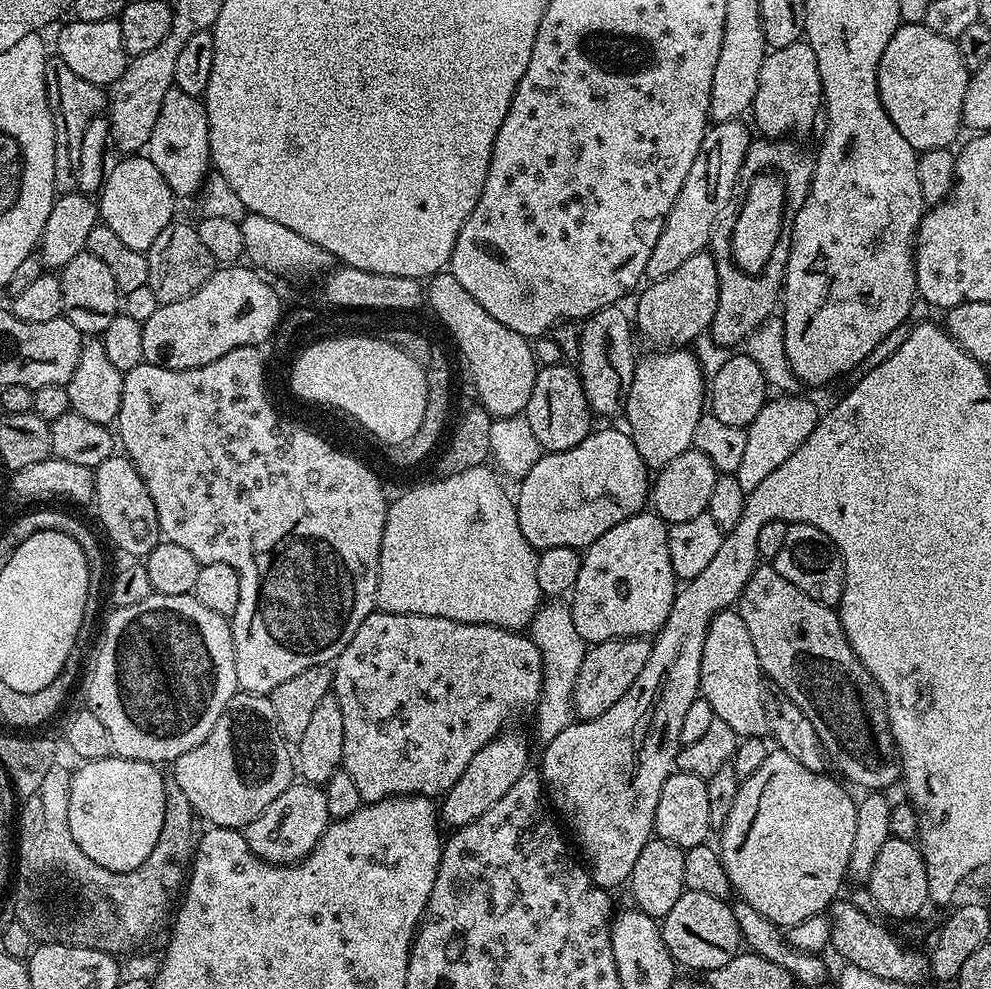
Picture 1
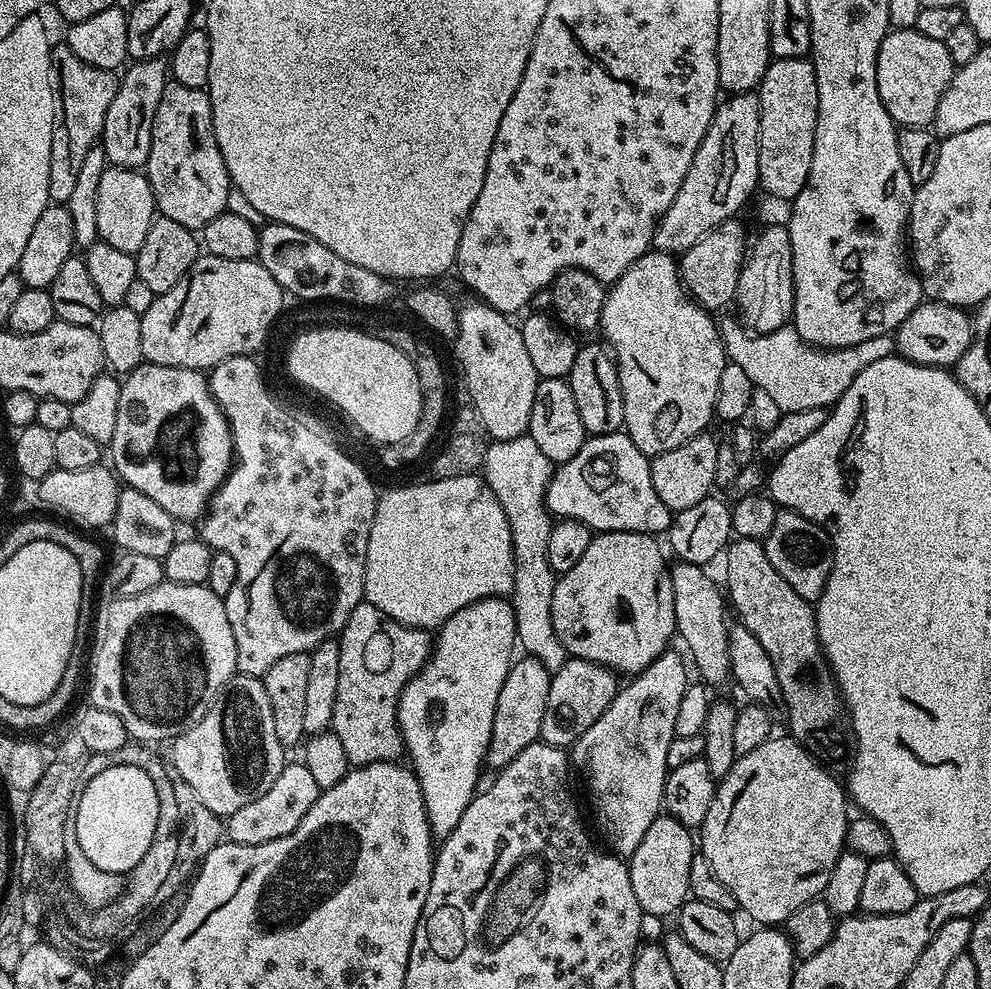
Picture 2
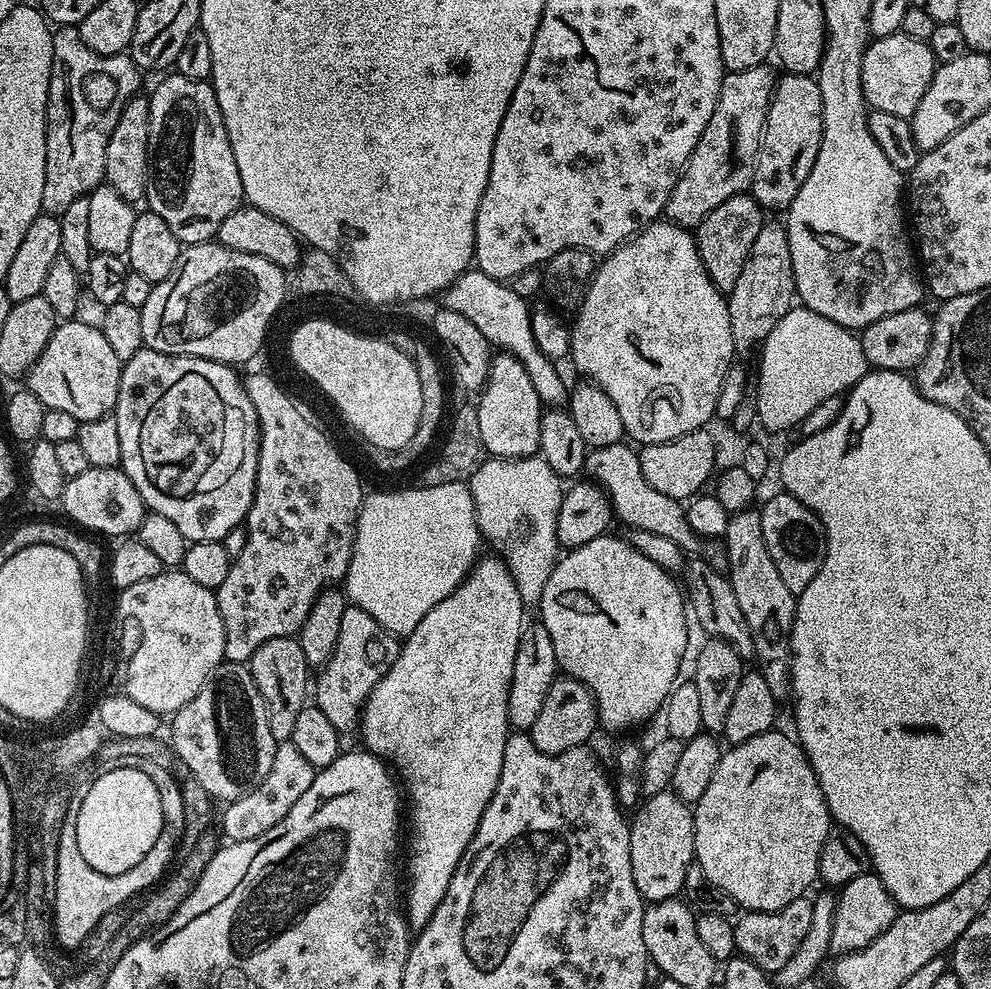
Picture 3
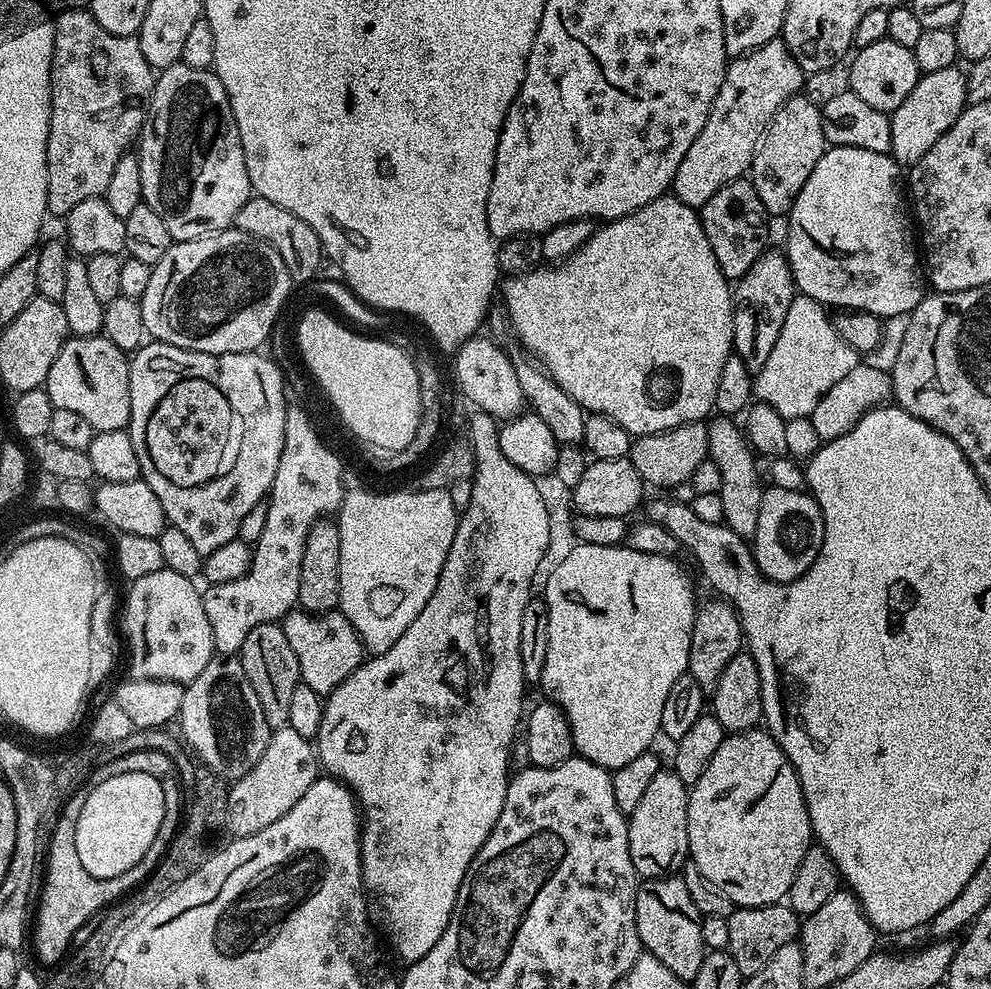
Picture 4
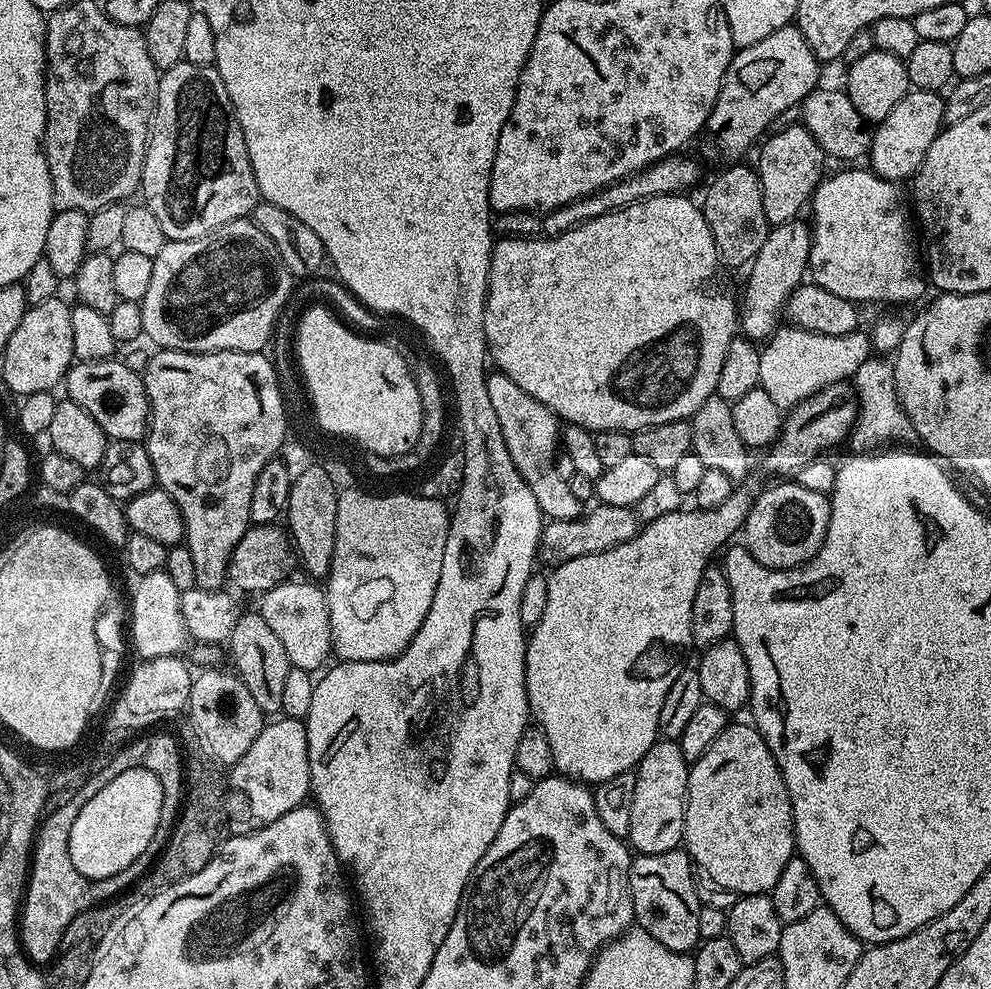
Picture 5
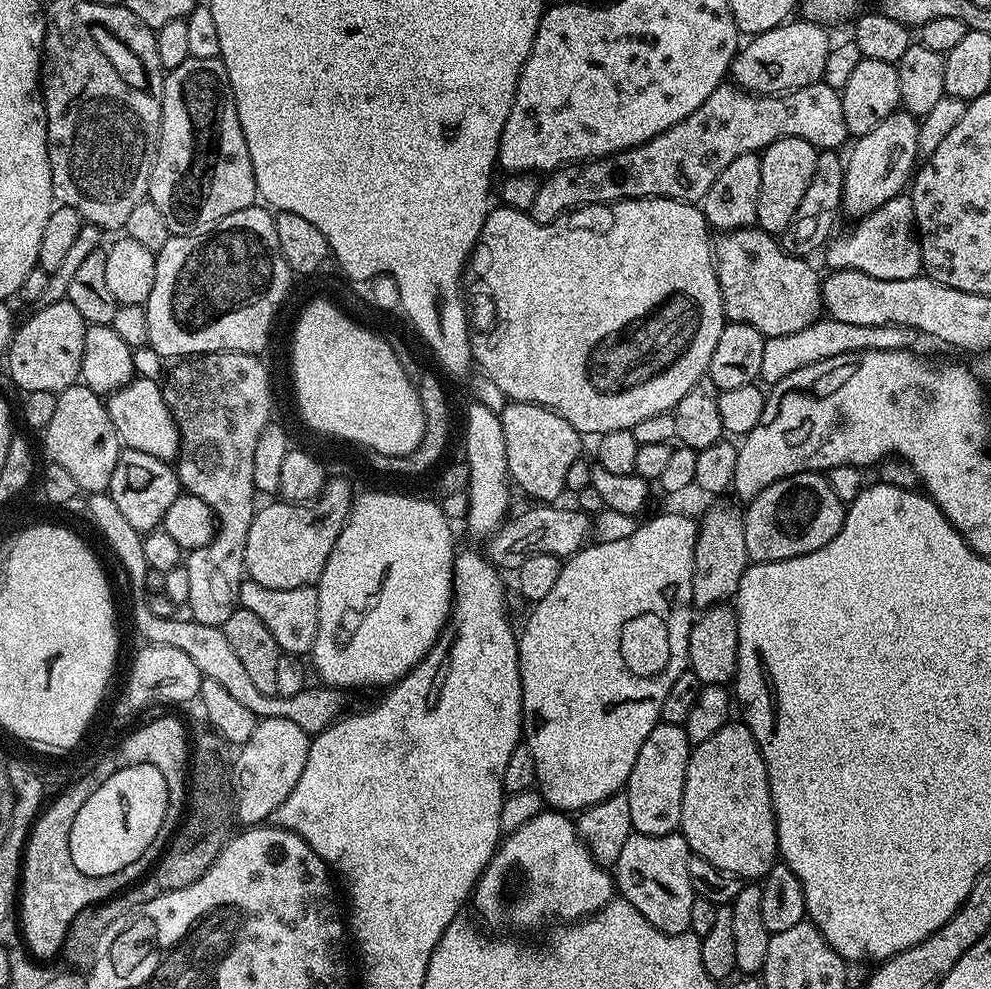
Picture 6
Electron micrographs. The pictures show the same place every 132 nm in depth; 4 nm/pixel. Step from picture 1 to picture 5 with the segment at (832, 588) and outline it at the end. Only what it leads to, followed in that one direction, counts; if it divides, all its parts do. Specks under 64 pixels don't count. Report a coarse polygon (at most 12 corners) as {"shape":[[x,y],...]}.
{"shape":[[795,482],[757,495],[743,547],[769,570],[822,546],[829,497]]}

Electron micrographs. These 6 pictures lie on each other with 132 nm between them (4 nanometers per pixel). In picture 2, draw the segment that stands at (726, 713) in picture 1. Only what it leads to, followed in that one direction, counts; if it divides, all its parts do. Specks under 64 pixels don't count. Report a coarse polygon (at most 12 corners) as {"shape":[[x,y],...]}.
{"shape":[[699,564],[670,571],[676,630],[699,679],[731,673],[730,608]]}

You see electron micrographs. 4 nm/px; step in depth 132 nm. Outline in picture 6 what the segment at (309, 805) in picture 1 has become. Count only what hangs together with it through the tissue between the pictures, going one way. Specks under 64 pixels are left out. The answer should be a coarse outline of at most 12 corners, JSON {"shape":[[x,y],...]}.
{"shape":[[257,719],[230,768],[237,818],[275,817],[306,770],[310,736]]}

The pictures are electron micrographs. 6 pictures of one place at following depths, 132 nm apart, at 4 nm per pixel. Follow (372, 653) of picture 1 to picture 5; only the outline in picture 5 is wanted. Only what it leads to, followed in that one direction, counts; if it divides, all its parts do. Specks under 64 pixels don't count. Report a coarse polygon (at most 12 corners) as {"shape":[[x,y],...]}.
{"shape":[[289,579],[258,611],[292,667],[315,673],[333,655],[328,594]]}

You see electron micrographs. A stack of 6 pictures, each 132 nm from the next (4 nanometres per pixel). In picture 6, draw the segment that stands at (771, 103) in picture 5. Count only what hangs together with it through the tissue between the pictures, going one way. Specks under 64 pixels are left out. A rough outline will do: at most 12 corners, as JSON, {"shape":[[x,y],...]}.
{"shape":[[792,18],[737,51],[731,79],[787,94],[821,83],[829,29]]}

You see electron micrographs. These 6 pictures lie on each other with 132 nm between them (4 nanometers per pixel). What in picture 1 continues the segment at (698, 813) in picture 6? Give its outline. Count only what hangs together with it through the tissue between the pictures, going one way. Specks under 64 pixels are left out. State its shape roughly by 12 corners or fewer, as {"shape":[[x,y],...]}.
{"shape":[[769,751],[719,829],[733,893],[781,929],[846,884],[857,801]]}

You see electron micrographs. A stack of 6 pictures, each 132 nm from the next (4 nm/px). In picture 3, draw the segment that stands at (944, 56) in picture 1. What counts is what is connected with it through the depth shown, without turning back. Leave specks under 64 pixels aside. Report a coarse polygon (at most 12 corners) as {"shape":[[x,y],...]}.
{"shape":[[875,37],[865,105],[911,118],[937,67],[926,40]]}

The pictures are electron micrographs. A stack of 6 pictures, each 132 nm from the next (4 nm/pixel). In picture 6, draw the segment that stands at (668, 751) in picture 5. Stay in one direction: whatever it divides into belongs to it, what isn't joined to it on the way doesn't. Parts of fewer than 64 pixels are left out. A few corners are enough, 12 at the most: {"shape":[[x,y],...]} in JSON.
{"shape":[[650,730],[626,785],[633,832],[679,829],[693,747]]}

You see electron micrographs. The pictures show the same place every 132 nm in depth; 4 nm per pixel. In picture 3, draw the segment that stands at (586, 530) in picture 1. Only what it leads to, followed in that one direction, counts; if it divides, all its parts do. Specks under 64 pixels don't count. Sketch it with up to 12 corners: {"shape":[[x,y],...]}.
{"shape":[[631,443],[591,449],[587,475],[615,519],[650,527],[648,512],[678,501],[646,482]]}

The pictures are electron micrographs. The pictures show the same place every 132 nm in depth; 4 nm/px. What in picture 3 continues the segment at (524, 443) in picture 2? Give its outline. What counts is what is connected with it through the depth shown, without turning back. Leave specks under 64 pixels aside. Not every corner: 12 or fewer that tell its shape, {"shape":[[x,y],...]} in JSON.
{"shape":[[537,454],[466,483],[526,606],[562,555],[566,491]]}

